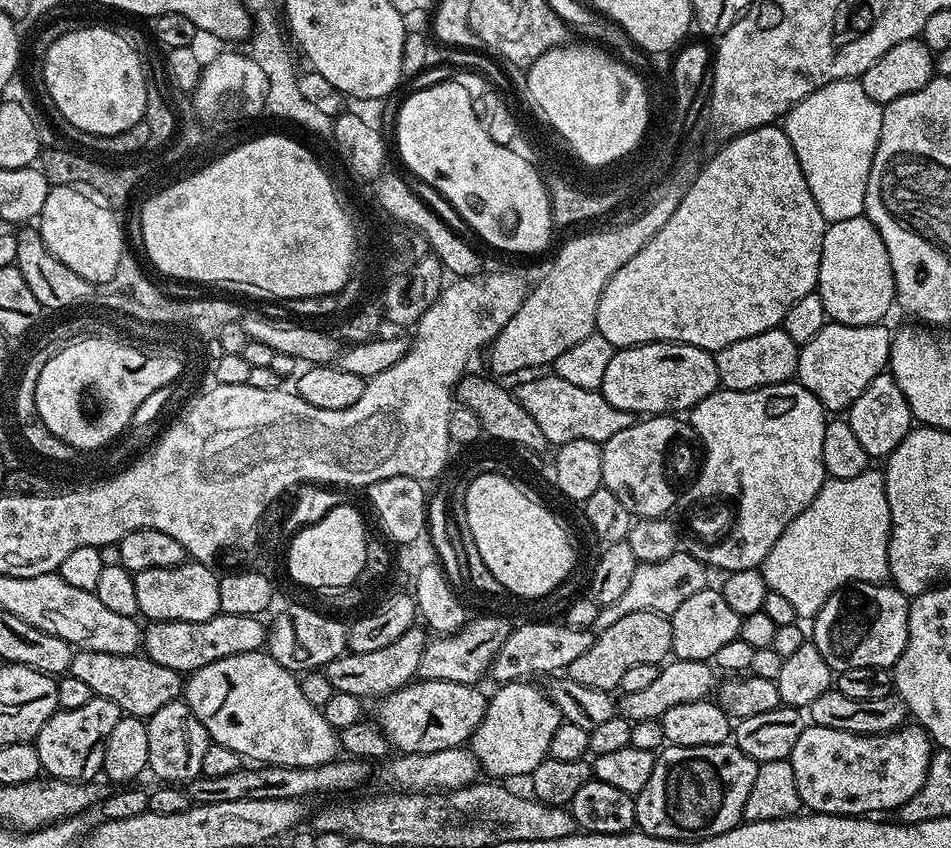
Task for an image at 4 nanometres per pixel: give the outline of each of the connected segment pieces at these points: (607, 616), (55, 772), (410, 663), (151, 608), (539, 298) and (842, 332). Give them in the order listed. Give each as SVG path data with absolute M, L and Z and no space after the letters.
M677 550L672 556L663 558L661 561L637 563L634 570L634 579L630 582L630 587L626 589L626 594L618 598L618 602L605 604L600 609L595 627L597 629L606 626L614 626L618 618L626 618L626 614L635 612L662 612L671 614L690 598L690 594L698 594L709 583L709 569L704 561L694 558L687 550Z
M93 696L86 706L77 706L74 710L60 708L42 726L34 741L41 769L58 780L95 781L104 767L106 738L110 738L110 730L114 730L121 715L117 704L101 696Z
M413 626L406 630L406 634L402 634L402 638L398 638L398 642L394 642L390 646L382 646L382 650L348 652L334 658L334 662L330 662L323 669L324 677L330 682L333 692L354 694L361 698L388 696L394 690L411 684L413 680L417 679L418 662L422 662L426 643L423 631L425 632L423 627Z
M185 562L174 566L173 568L155 568L154 570L142 570L141 572L135 573L136 581L134 582L134 590L138 594L138 613L141 617L145 616L145 621L155 622L157 620L177 620L178 622L206 622L210 618L219 616L221 613L220 603L218 602L218 586L220 581L217 573L212 573L213 569L206 564L197 564L195 562Z
M683 187L668 188L664 196L649 206L648 212L634 217L629 224L620 224L605 232L584 232L566 241L553 258L548 273L541 278L540 285L525 295L514 318L510 318L510 322L506 322L504 329L492 339L486 352L487 371L493 377L504 378L500 376L512 376L523 368L536 368L539 364L550 366L558 354L570 350L570 346L582 342L582 338L593 335L598 302L602 290L606 290L606 282L610 282L610 278L618 274L618 270L622 270L622 266L626 266L626 262L630 262L630 258L634 258L634 254L638 254L638 250L642 250L662 226L666 226L666 222L670 222L670 214L678 210L684 193Z
M829 322L824 325L810 342L800 348L800 357L796 367L795 379L829 413L840 414L849 408L878 378L878 374L888 368L888 355L892 353L893 329L884 328L883 323L867 324L866 326L850 326Z

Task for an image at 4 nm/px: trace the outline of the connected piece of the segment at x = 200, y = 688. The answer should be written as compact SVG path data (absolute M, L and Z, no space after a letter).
M267 651L232 654L230 658L218 658L218 662L210 662L210 666L202 666L187 673L182 684L182 699L190 706L194 718L206 726L211 743L226 746L226 750L234 750L245 761L260 766L273 764L309 768L322 766L341 755L337 729L331 728L323 711L315 708L302 695L299 679L284 669L273 656L269 656Z

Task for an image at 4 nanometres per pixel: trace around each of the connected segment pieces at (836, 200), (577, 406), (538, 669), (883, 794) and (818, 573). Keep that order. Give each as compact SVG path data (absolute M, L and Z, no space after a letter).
M859 79L835 80L802 98L783 117L784 133L790 138L790 146L794 146L794 154L798 158L798 166L802 166L802 174L806 178L806 186L810 186L810 194L814 202L818 202L818 210L822 210L822 218L828 223L846 222L846 218L858 218L865 215L866 186L870 182L870 170L874 162L874 150L878 146L878 138L882 134L883 107L869 98L866 90L862 90Z
M554 374L536 376L533 380L524 380L514 388L516 401L538 422L542 434L546 434L549 445L559 446L566 442L574 442L578 438L586 438L594 443L604 445L618 430L629 428L634 422L633 413L623 412L610 402L599 390L586 390L582 386L574 386Z
M565 622L559 624L516 624L512 632L506 638L506 642L502 642L502 650L498 650L498 654L494 658L490 669L491 679L496 679L500 684L510 684L513 682L523 681L525 678L536 678L532 676L544 676L559 673L566 670L570 666L570 662L582 658L582 654L586 654L586 650L590 650L594 636L587 628L572 628Z
M805 726L790 757L794 766L794 778L798 782L801 805L809 813L825 812L831 816L862 816L884 814L899 810L926 782L928 767L932 761L934 745L928 733L919 726L897 728L881 736L863 736L846 730L826 730L826 726Z
M869 470L858 474L858 478L842 478L841 480L825 479L818 490L814 502L782 530L782 538L774 542L770 554L766 554L762 565L764 581L769 592L783 594L791 602L797 617L815 618L818 610L839 588L853 582L862 584L878 584L889 579L888 547L890 546L890 502L886 502L886 486L884 473L880 470Z

